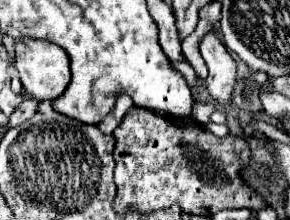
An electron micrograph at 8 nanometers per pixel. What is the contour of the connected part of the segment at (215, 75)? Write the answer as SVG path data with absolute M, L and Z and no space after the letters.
M211 30L203 42L201 42L201 54L207 62L209 76L205 78L209 96L219 106L229 106L233 102L233 88L237 84L237 64L227 52L227 48L219 42L215 36L215 30Z

